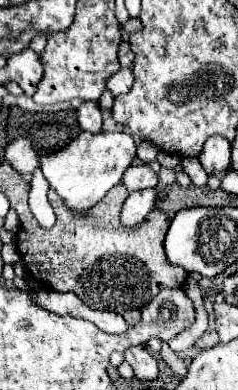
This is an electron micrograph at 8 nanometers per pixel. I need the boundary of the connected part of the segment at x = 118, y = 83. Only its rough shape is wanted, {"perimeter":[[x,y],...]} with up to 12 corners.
{"perimeter":[[122,67],[108,81],[112,95],[128,93],[134,83],[132,67]]}

